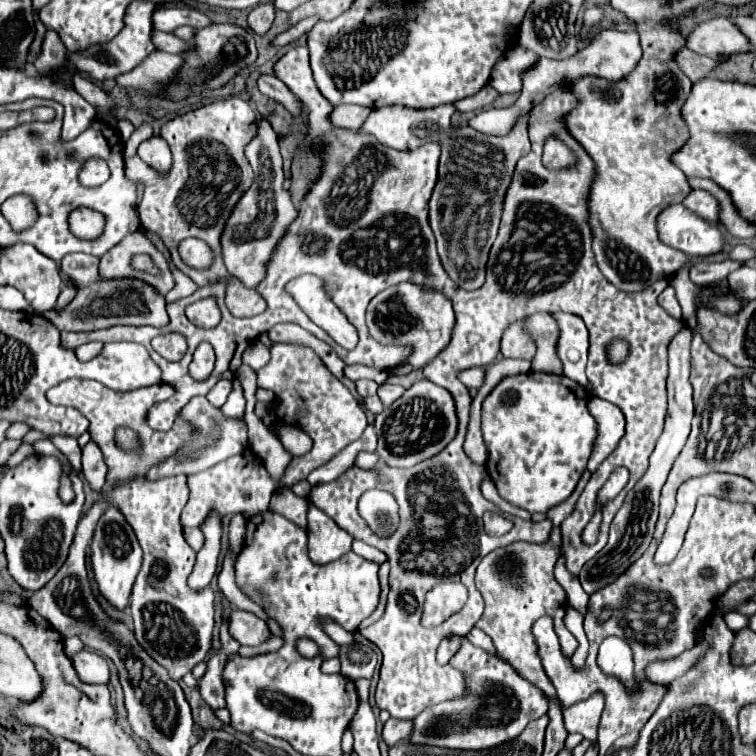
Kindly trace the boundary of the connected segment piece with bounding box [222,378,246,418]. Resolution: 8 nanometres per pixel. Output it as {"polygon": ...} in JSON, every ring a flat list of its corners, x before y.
{"polygon":[[234,378,234,382,232,382,232,392,230,392,230,396,228,396,228,402,222,406,222,412,226,414,226,416,242,416,244,414,244,404,246,404,246,400,244,400,244,394,242,394,242,386,240,386,240,380,238,378]]}

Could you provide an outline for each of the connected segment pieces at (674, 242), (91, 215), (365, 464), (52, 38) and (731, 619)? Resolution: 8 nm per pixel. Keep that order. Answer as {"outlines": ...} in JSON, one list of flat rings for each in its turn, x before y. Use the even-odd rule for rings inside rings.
{"outlines":[[[682,204,664,208,658,214,656,230,660,240,690,258,704,258,722,250,722,234,716,224,696,216]],[[77,208,70,213,69,219,77,219,76,226,74,226,73,220,73,226,70,226,70,230,78,238,94,238,94,236,98,236,106,222,102,214,88,208]],[[362,451,356,458,355,465,359,468,372,470,375,469,378,463,378,457,375,453]],[[48,28,44,42,42,42,42,52,36,58,34,66,38,74,44,74,48,70,62,70,64,64,66,64,66,48,60,42,60,36]],[[726,614,724,616,724,622,726,622,726,626,732,632,738,632,738,630,742,630,742,628,748,626,748,616,742,616,742,614]]]}

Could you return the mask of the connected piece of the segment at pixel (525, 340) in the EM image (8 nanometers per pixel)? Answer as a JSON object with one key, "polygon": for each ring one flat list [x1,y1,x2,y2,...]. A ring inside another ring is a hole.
{"polygon":[[524,320,512,324,512,326,504,332,504,336,502,336,500,352,502,352,506,358,522,358,522,360,532,360,532,358,534,358,536,346,534,346,534,342,528,338,528,334,522,330,522,324,524,324]]}

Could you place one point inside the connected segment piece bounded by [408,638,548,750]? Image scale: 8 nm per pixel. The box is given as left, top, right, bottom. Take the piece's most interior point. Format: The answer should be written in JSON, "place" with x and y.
{"place":[498,703]}

